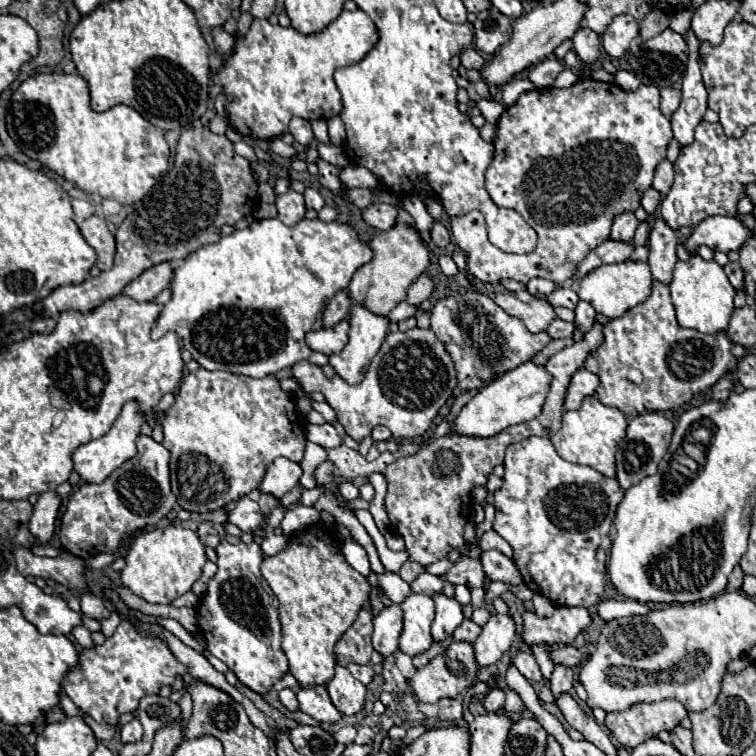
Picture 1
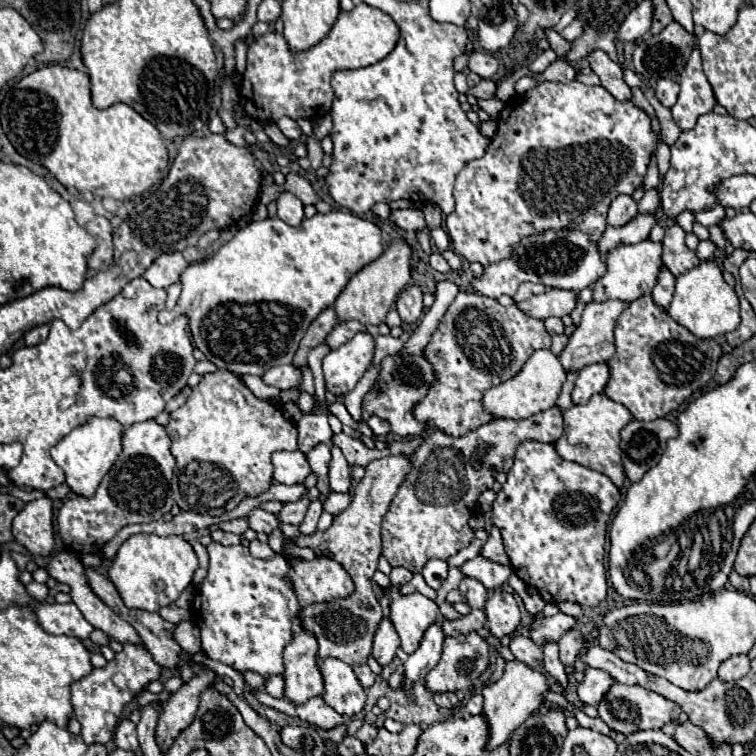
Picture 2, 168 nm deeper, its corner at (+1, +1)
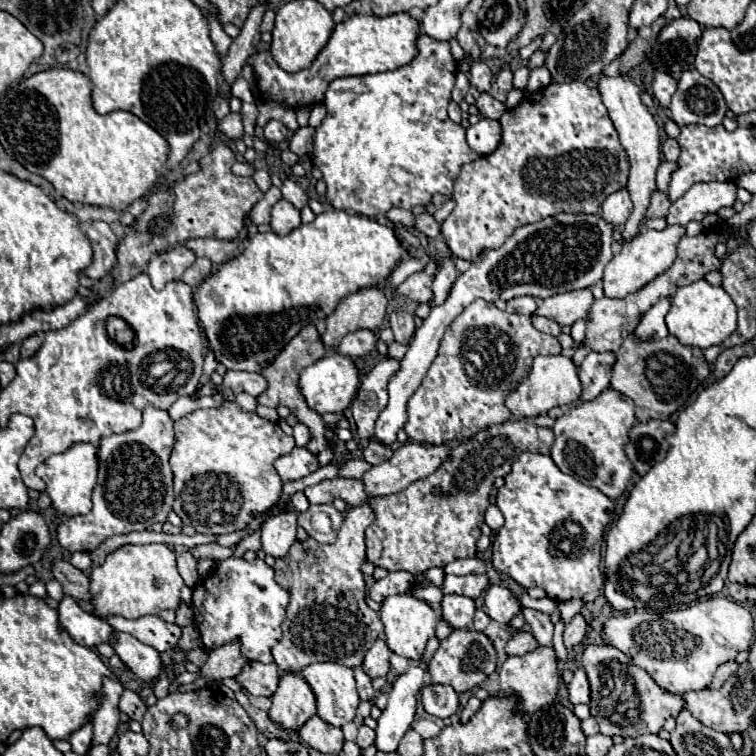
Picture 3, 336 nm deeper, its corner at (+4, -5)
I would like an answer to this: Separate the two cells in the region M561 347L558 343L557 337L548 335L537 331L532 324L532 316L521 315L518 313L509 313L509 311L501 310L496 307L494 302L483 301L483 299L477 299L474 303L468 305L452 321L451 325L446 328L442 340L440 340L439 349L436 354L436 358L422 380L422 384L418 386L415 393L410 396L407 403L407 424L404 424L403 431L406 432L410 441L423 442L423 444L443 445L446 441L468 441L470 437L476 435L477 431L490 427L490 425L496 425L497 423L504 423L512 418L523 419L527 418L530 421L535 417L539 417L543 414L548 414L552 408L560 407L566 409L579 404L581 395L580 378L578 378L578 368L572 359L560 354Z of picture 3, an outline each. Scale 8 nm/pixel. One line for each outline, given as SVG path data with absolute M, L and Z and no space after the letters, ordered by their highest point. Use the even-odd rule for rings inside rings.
M477 299L446 328L436 358L422 384L408 400L407 424L404 424L403 431L410 441L443 445L446 441L468 441L485 427L509 421L513 415L504 405L504 400L528 377L534 358L559 355L560 351L557 337L537 331L532 316L509 313L498 309L494 302Z
M561 354L553 356L540 355L534 358L528 377L506 397L504 405L512 413L513 418L527 418L532 421L535 417L548 414L552 408L566 409L566 407L579 404L581 390L578 368L572 363L571 358Z

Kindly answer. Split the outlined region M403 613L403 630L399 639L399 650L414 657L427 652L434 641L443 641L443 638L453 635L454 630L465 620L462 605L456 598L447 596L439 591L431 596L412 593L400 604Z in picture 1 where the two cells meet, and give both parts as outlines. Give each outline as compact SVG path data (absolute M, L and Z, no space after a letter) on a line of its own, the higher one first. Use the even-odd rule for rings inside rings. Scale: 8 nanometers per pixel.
M439 591L431 597L435 602L435 617L431 626L432 639L443 641L443 638L453 635L454 630L465 620L462 605L456 598Z
M412 593L400 604L403 613L403 630L399 650L414 657L427 652L432 639L431 626L435 617L435 602L426 594Z

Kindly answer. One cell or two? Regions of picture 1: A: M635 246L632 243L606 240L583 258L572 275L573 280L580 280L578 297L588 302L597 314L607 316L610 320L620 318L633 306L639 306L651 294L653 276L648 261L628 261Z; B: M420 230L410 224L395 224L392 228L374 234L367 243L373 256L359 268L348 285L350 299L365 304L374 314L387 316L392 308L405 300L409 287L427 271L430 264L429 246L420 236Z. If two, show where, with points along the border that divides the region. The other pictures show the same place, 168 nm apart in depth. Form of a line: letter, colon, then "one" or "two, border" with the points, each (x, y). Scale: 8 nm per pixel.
A: two, border (627, 260), (600, 265), (579, 279)
B: one

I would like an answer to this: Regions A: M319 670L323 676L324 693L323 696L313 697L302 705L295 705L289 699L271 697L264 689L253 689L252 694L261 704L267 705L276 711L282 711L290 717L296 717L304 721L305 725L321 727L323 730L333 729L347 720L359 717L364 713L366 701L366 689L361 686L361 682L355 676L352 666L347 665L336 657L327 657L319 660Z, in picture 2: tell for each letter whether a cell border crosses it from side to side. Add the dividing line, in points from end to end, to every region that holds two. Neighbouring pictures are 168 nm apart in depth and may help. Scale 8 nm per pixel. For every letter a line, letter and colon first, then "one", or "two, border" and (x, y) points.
A: two, border (322, 696), (333, 709), (345, 719)

